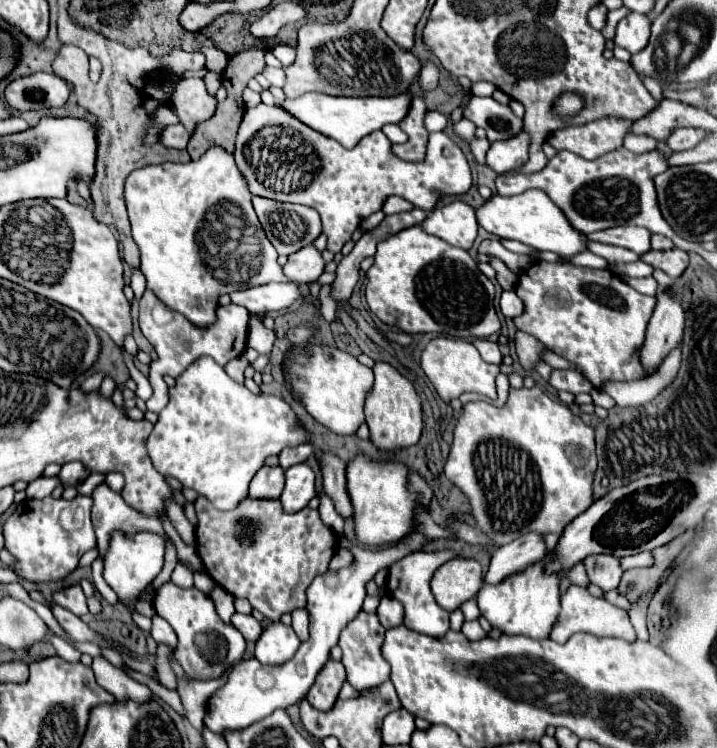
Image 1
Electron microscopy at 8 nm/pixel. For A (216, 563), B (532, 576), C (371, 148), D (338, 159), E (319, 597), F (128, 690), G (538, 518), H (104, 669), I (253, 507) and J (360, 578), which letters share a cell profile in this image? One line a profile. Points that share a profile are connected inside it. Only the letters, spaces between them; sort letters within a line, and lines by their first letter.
A I
B
C D
E J
F H
G

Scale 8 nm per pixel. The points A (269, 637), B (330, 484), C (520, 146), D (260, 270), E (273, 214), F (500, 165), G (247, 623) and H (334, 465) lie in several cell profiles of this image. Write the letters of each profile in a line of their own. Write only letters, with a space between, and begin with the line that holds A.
A
B H
C F
D
E
G

